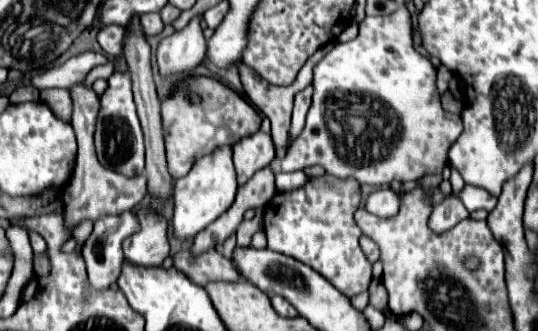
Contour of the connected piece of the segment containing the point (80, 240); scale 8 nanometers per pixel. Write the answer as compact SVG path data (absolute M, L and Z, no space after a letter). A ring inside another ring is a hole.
M89 220L82 221L77 227L74 228L74 238L77 241L76 251L81 254L82 246L87 240L88 236L92 233L93 222Z

